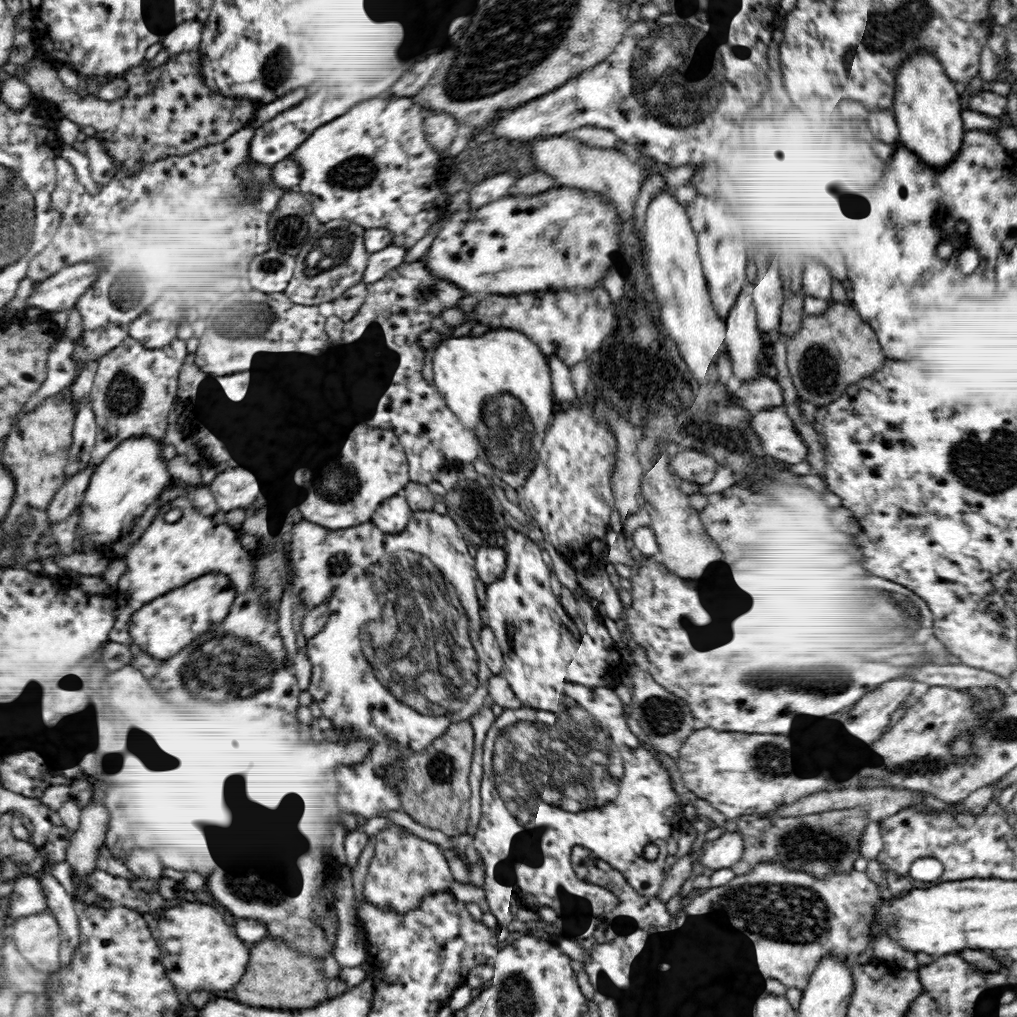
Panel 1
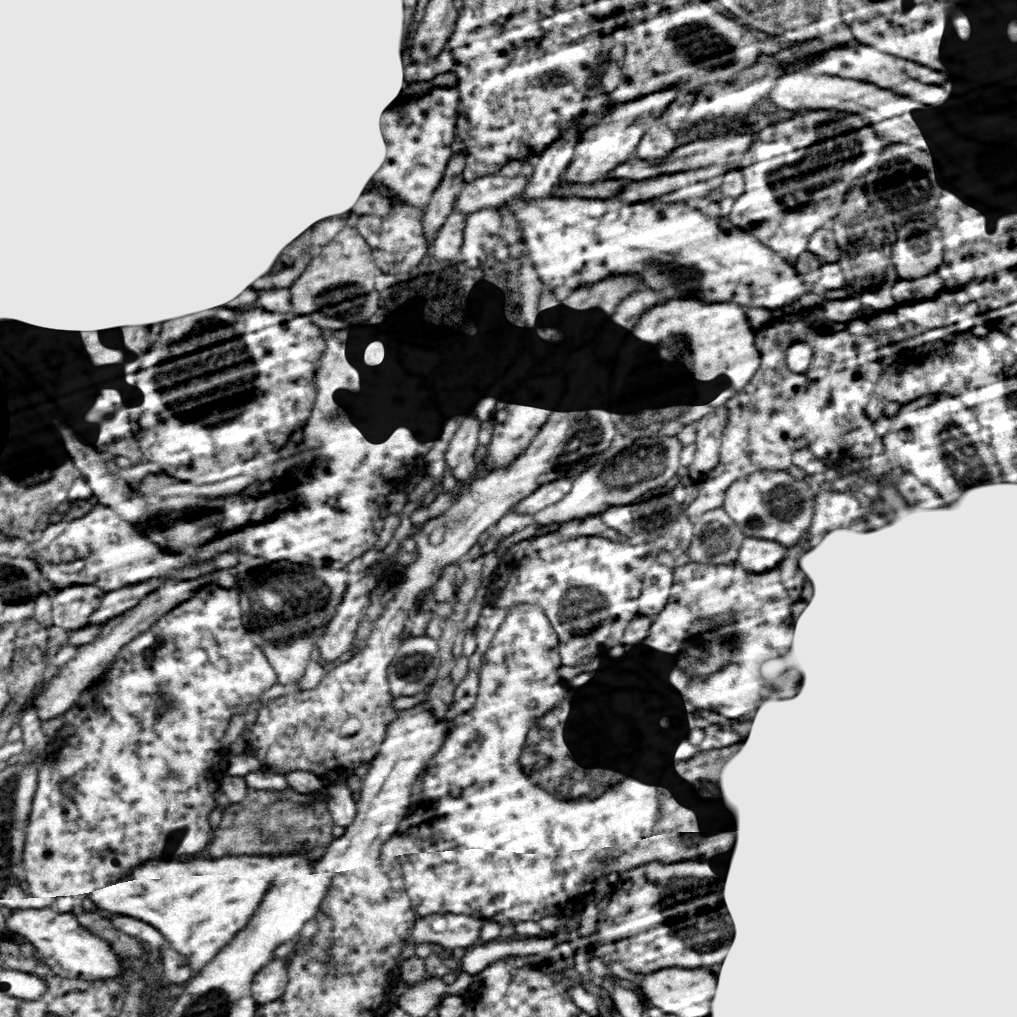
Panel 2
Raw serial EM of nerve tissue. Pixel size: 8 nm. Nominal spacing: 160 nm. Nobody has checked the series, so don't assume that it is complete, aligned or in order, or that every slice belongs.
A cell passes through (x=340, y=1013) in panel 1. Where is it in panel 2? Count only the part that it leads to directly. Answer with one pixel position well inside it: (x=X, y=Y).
(x=692, y=993)

